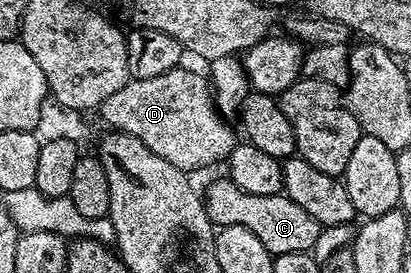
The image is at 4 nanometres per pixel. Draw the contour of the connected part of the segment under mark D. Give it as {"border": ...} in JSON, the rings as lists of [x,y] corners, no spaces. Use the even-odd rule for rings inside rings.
{"border":[[[186,67],[170,69],[165,75],[157,75],[153,79],[128,81],[125,87],[121,87],[121,91],[105,99],[105,103],[99,106],[97,113],[98,116],[103,116],[105,124],[111,125],[107,127],[120,133],[136,136],[149,147],[149,150],[153,151],[154,155],[159,155],[166,162],[184,171],[203,169],[206,165],[217,164],[218,161],[219,164],[226,162],[237,144],[234,131],[227,126],[230,124],[215,108],[215,98],[208,78]]]}

